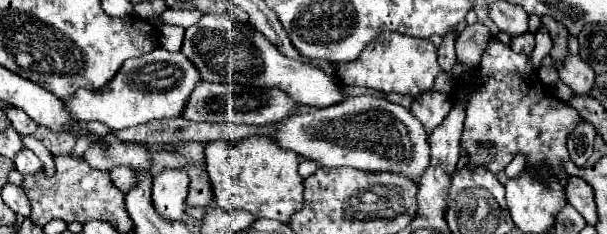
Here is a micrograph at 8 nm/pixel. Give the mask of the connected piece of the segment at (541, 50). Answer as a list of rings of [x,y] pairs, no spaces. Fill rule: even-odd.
[[[540,24],[540,28],[536,30],[536,48],[530,54],[530,60],[536,68],[540,68],[540,60],[550,52],[550,48],[552,48],[552,38],[550,38],[548,30]]]

